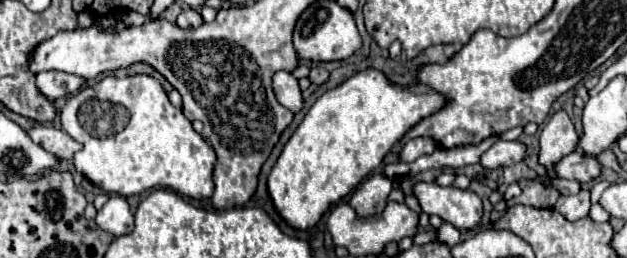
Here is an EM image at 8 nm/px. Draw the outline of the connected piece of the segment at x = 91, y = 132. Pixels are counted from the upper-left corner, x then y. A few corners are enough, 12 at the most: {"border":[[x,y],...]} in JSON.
{"border":[[151,75],[67,99],[75,169],[107,193],[213,195],[213,147]]}

